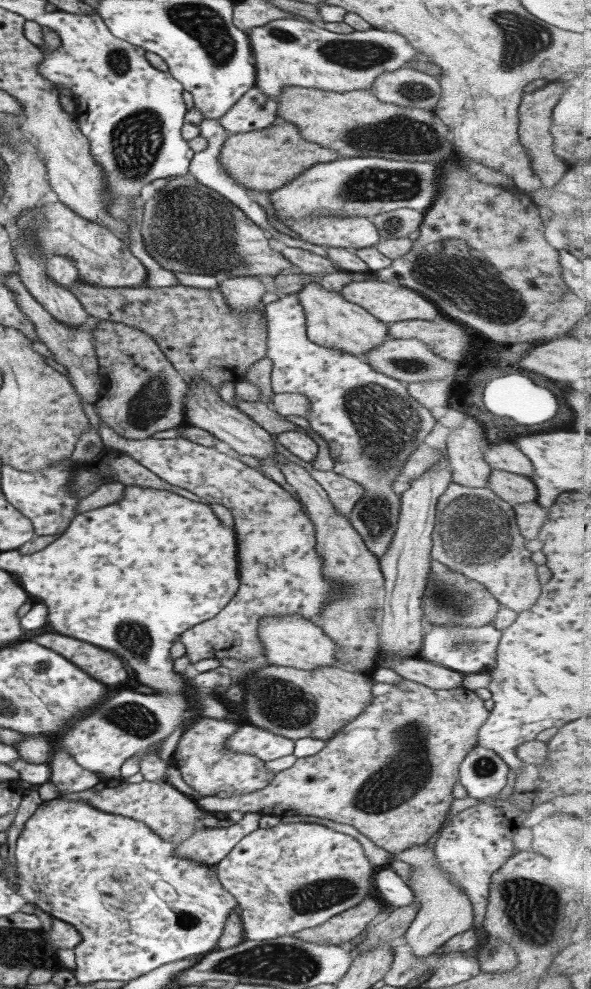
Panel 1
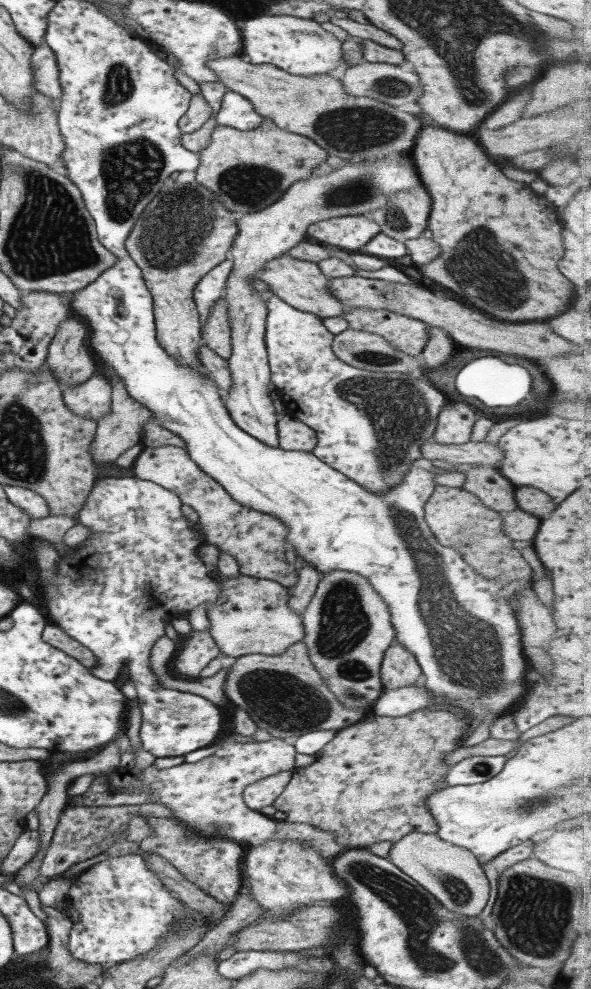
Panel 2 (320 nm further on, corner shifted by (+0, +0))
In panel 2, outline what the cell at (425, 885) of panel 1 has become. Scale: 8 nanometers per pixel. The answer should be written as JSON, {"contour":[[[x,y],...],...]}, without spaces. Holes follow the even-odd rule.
{"contour":[[[409,833],[396,840],[388,852],[388,862],[420,884],[432,894],[443,906],[452,913],[465,916],[478,915],[489,898],[489,885],[482,866],[469,850],[441,840],[436,833]]]}

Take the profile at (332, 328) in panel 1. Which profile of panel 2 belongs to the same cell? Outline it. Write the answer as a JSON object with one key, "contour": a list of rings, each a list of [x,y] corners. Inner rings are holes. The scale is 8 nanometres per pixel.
{"contour":[[[286,253],[281,254],[279,258],[273,258],[267,262],[257,279],[263,282],[268,290],[271,290],[282,302],[299,312],[315,314],[321,320],[347,314],[348,310],[328,290],[329,278],[319,271],[317,263],[295,260]]]}

